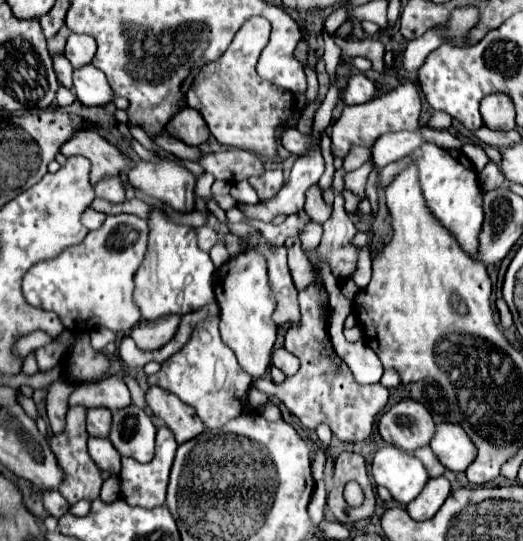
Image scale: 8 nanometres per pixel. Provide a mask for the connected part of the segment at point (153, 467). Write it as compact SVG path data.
M157 428L157 450L155 450L155 458L149 464L139 464L132 458L121 458L121 472L119 475L121 479L121 496L129 506L155 508L155 506L165 504L165 490L167 490L175 450L177 450L177 442L175 442L173 432L169 428Z

